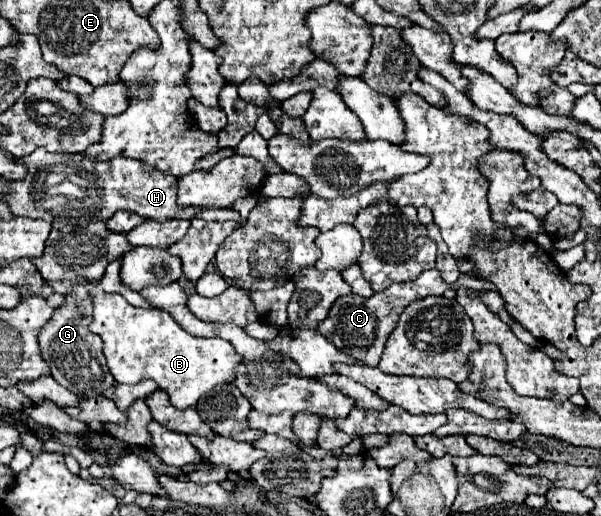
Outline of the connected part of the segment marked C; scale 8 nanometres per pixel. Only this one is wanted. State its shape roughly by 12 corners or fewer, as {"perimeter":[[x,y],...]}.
{"perimeter":[[441,274],[361,298],[339,298],[317,328],[339,350],[377,366],[401,312],[443,296]]}

